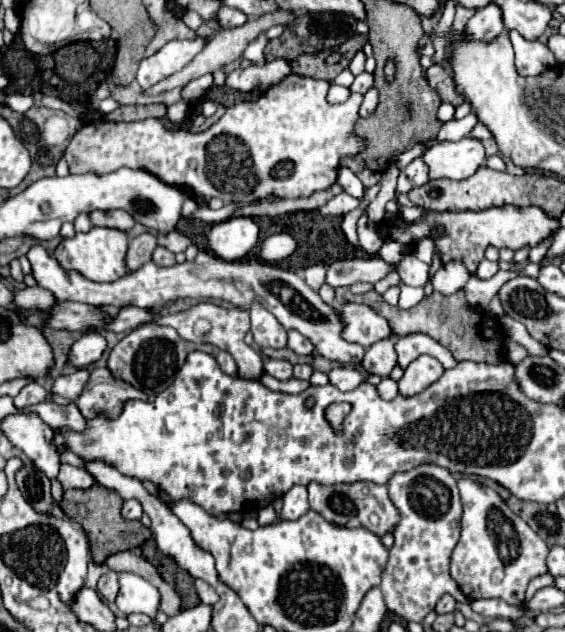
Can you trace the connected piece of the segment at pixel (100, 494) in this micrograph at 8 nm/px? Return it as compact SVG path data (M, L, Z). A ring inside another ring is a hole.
M94 483L90 489L86 491L64 491L64 499L60 503L60 509L74 521L78 521L88 539L90 539L90 551L92 551L92 559L96 563L102 563L102 557L106 559L108 555L112 553L118 553L118 551L124 551L124 549L134 549L134 547L140 547L146 539L152 537L150 529L144 527L140 521L126 521L122 515L120 515L120 507L122 507L124 499L120 495L116 495L116 491L112 489L106 489L98 483Z

